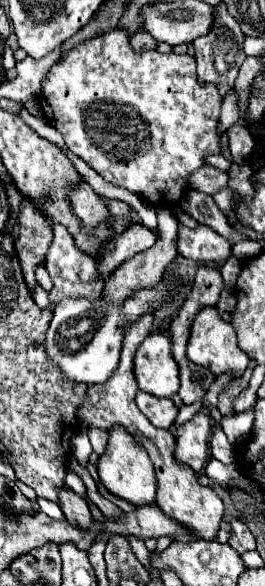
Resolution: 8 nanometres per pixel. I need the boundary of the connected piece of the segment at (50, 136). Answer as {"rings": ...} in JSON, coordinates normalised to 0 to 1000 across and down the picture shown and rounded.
{"rings":[[[91,181],[75,184],[75,191],[68,191],[68,198],[128,222],[128,225],[143,225],[158,235],[174,235],[174,239],[189,239],[189,242],[204,242],[204,246],[219,246],[234,256],[249,256],[249,249],[242,249],[242,235],[166,205],[166,201],[136,201],[136,198],[121,198]]]}

